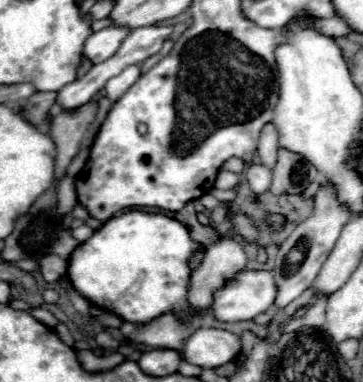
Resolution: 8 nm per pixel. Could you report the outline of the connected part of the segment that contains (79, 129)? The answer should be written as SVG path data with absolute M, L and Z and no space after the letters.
M92 100L92 102L78 106L76 110L62 110L54 118L54 124L50 126L48 132L58 148L56 178L60 178L66 172L66 166L76 156L80 142L86 138L86 132L90 128L90 124L94 122L96 110L98 110L98 104Z

